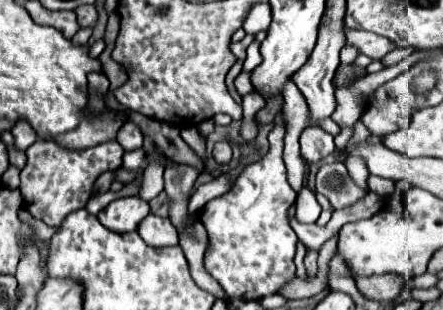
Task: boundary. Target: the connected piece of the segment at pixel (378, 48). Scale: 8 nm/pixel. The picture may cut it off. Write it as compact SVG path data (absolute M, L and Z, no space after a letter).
M345 27L345 45L353 45L359 49L359 53L371 57L371 59L381 59L383 55L387 55L391 49L395 49L395 43L391 43L387 37L381 37L377 33L369 33L369 31L357 31L357 29L349 29Z

